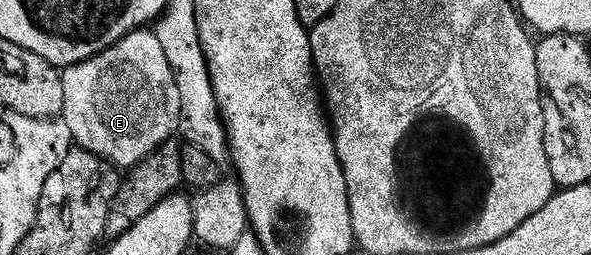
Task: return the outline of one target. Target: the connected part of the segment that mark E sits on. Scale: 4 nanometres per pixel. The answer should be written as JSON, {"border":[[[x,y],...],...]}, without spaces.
{"border":[[[151,28],[135,29],[114,47],[63,70],[62,92],[66,95],[62,120],[73,142],[88,153],[98,155],[120,171],[131,171],[177,136],[182,115],[178,79],[166,59],[166,51]]]}

